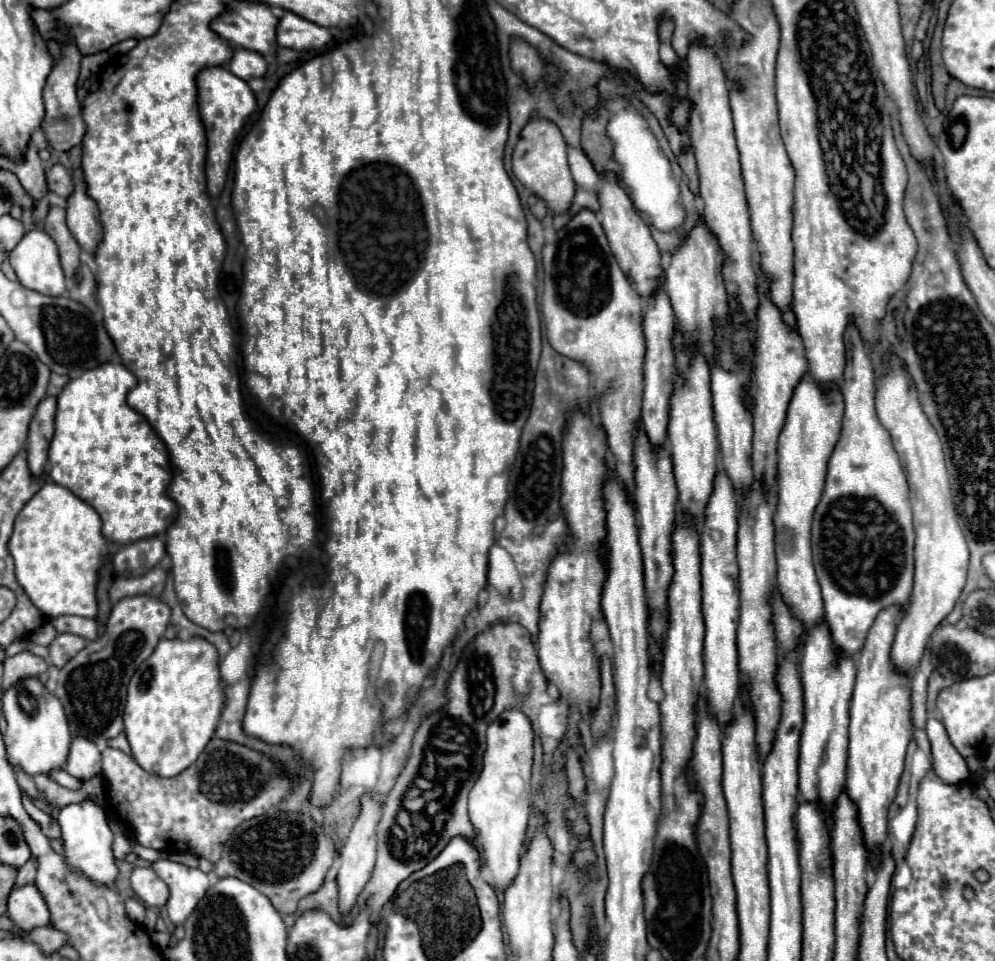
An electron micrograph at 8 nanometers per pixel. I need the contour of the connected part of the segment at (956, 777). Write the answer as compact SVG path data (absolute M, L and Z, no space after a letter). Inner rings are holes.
M930 717L926 723L926 733L932 743L932 755L934 755L932 769L938 773L938 777L944 783L960 783L968 779L970 777L968 765L964 757L960 757L960 753L956 753L954 745L950 743L942 721L936 717Z

